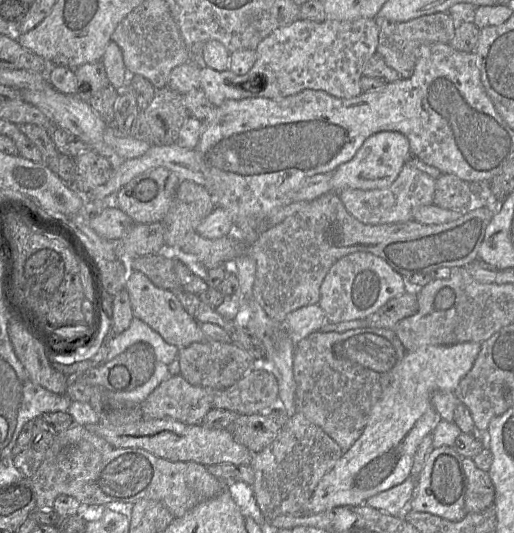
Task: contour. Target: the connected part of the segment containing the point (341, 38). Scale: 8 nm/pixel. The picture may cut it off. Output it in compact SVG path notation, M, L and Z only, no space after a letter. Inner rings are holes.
M358 18L355 20L325 20L314 22L305 19L280 27L267 35L255 49L256 61L252 68L243 75L233 72L216 71L202 67L200 72L200 88L208 100L220 106L226 100L242 100L246 98L283 99L312 89L322 90L337 98L353 98L362 93L360 79L366 62L376 53L379 39L379 28L376 19Z

